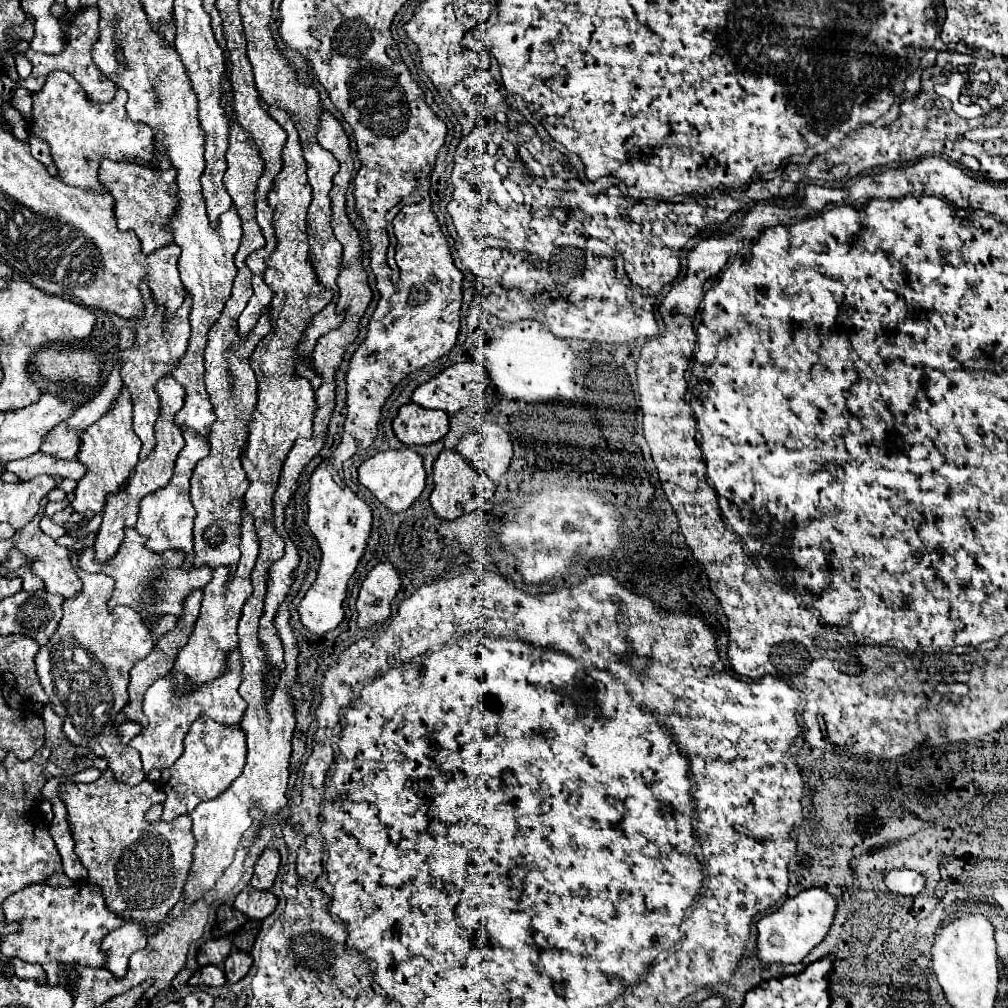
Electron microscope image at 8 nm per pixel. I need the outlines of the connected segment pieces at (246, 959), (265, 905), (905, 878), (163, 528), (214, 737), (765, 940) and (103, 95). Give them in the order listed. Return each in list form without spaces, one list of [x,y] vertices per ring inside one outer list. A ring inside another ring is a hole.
[[[233,951],[229,959],[225,959],[225,967],[223,967],[227,983],[237,983],[239,979],[243,979],[251,969],[251,963],[253,963],[253,957],[249,953]]]
[[[247,885],[237,897],[235,897],[235,909],[245,913],[251,919],[265,919],[271,915],[277,907],[277,897],[271,891],[259,891],[251,885]]]
[[[897,869],[887,873],[887,887],[899,895],[917,895],[925,887],[925,877],[913,869]]]
[[[185,427],[183,429],[183,437],[185,437],[185,447],[179,451],[177,461],[175,461],[175,473],[171,477],[171,481],[153,491],[151,495],[141,499],[141,507],[139,507],[139,515],[137,515],[137,525],[135,529],[139,531],[139,535],[149,537],[149,549],[151,551],[169,551],[169,549],[181,549],[185,551],[187,559],[185,559],[185,569],[189,569],[193,565],[195,553],[193,553],[193,519],[195,519],[195,507],[189,499],[189,479],[191,473],[197,465],[199,459],[209,455],[209,443],[205,437],[197,435],[197,431]]]
[[[207,715],[195,719],[189,733],[185,735],[183,747],[183,755],[173,767],[161,771],[159,779],[159,787],[167,795],[161,815],[165,821],[173,821],[179,815],[191,813],[199,803],[221,795],[233,783],[233,779],[241,775],[241,767],[245,765],[245,733],[241,727],[221,725]]]
[[[811,887],[799,895],[787,899],[775,913],[765,915],[759,923],[757,951],[763,963],[801,963],[811,949],[815,949],[833,925],[833,915],[837,909],[837,899],[821,887]]]
[[[95,5],[85,7],[85,9],[77,11],[77,13],[73,15],[73,19],[69,21],[71,27],[67,29],[65,47],[63,47],[61,53],[57,53],[57,55],[45,55],[45,53],[35,53],[35,51],[27,49],[27,51],[25,51],[25,57],[31,61],[33,73],[31,73],[27,79],[19,81],[19,85],[23,85],[23,87],[25,87],[27,91],[31,91],[31,93],[38,93],[43,88],[46,76],[51,73],[51,71],[61,69],[61,71],[67,71],[69,75],[73,75],[73,77],[79,81],[79,85],[85,89],[85,93],[87,93],[89,99],[101,101],[101,103],[111,101],[111,99],[115,97],[117,85],[115,85],[111,79],[107,79],[107,77],[99,71],[99,67],[93,63],[93,59],[91,59],[91,47],[93,47],[93,43],[97,41],[97,35],[99,35],[97,23],[99,23],[99,11],[97,11],[97,7],[95,7]]]

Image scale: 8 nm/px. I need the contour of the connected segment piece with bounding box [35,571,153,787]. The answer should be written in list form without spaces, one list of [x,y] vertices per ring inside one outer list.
[[[77,571],[77,575],[83,581],[83,591],[71,599],[65,599],[63,619],[57,631],[53,633],[51,641],[39,649],[35,657],[37,677],[45,693],[49,695],[49,703],[53,705],[53,711],[63,719],[63,731],[67,739],[73,745],[87,743],[87,747],[95,755],[103,755],[107,759],[109,769],[115,771],[117,781],[123,781],[133,787],[147,779],[141,767],[141,757],[137,755],[137,751],[129,747],[129,741],[141,731],[141,725],[133,721],[115,725],[113,717],[117,717],[121,709],[129,703],[129,695],[127,695],[129,671],[137,659],[143,659],[145,655],[149,655],[149,651],[153,649],[153,639],[149,629],[145,629],[145,623],[137,611],[129,607],[115,607],[113,611],[107,609],[107,601],[111,599],[111,593],[113,593],[113,579],[109,579],[103,573],[89,575],[89,573]]]

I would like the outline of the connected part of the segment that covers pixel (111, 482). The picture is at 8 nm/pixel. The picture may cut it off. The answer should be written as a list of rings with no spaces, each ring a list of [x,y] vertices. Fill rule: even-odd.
[[[123,387],[111,409],[81,433],[77,459],[87,467],[87,473],[81,481],[77,481],[75,499],[71,501],[71,507],[83,515],[87,511],[93,511],[95,515],[101,513],[105,505],[105,495],[125,487],[125,479],[129,479],[133,467],[137,465],[139,451],[141,451],[141,441],[131,427],[131,395]]]

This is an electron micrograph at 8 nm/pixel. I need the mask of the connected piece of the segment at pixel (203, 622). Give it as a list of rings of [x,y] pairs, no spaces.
[[[245,503],[241,511],[241,559],[237,567],[231,571],[229,567],[217,567],[213,569],[213,579],[203,589],[203,603],[199,619],[193,627],[193,633],[189,641],[181,647],[175,661],[175,671],[181,671],[189,677],[187,685],[199,687],[203,683],[209,683],[211,679],[217,679],[225,671],[225,657],[227,651],[237,649],[237,621],[241,617],[245,601],[251,597],[251,571],[255,567],[255,559],[259,555],[259,543],[253,529],[253,517],[247,513]]]

